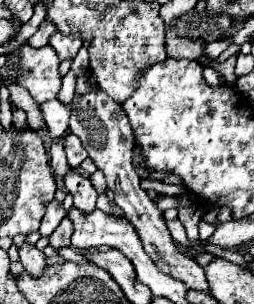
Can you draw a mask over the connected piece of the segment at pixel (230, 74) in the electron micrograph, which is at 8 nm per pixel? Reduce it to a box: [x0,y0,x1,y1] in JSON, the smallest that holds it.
[210,55,237,83]

